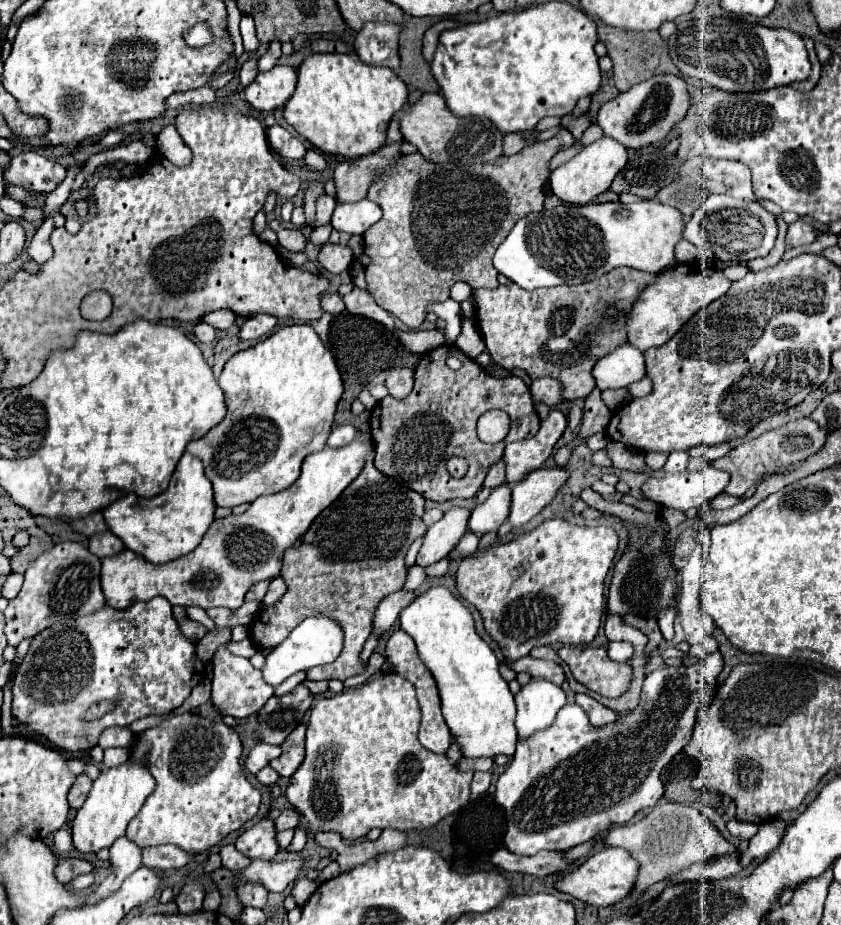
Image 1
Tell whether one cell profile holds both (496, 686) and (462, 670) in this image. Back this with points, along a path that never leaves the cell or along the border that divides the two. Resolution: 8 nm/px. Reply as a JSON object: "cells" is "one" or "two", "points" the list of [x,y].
{"cells":"one","points":[[476,684]]}

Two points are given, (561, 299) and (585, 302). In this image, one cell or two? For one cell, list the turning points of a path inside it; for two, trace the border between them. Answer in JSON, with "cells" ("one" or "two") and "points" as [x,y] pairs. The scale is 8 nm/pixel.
{"cells":"one","points":[[586,299]]}

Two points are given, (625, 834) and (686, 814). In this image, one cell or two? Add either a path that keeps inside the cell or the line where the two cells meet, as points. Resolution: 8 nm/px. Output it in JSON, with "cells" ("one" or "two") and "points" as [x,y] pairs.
{"cells":"one","points":[[657,827]]}

